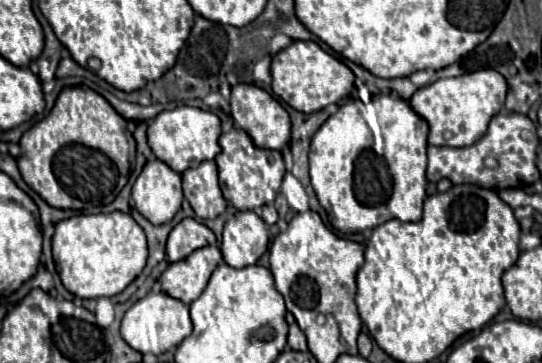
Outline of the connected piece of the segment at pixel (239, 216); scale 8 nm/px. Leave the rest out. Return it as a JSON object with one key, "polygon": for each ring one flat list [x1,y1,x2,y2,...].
{"polygon":[[236,211,224,225,222,255,230,267,254,265,268,249,266,223,254,211]]}

